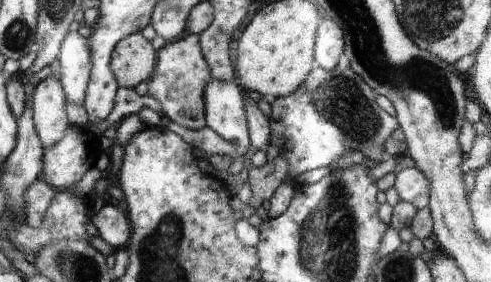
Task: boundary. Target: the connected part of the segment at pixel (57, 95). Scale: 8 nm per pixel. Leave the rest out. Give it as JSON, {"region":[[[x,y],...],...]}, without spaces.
{"region":[[[52,74],[41,81],[33,95],[34,118],[41,136],[42,147],[55,145],[63,139],[70,123],[66,114],[66,99],[57,80]]]}

